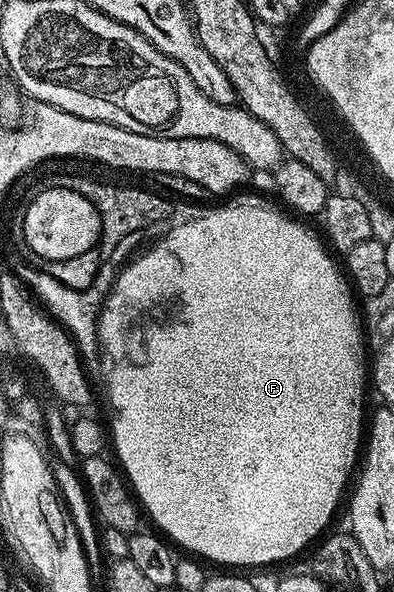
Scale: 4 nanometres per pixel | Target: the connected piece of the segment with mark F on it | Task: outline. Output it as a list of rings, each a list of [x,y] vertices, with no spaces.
[[[258,197],[230,201],[227,205],[175,208],[169,217],[120,239],[117,247],[101,262],[92,287],[83,290],[64,287],[64,283],[52,279],[52,275],[43,273],[33,265],[26,263],[20,269],[21,278],[47,310],[74,309],[74,317],[82,317],[82,309],[94,309],[94,341],[82,341],[77,348],[89,372],[94,377],[98,376],[106,392],[106,401],[114,412],[109,428],[112,430],[112,449],[114,445],[118,452],[117,464],[125,480],[132,486],[141,508],[150,512],[151,519],[159,525],[157,528],[175,546],[183,545],[199,558],[219,561],[222,567],[270,565],[273,561],[286,561],[296,556],[309,541],[317,542],[327,532],[326,524],[333,519],[338,504],[341,501],[343,504],[344,494],[351,484],[364,445],[364,422],[368,417],[368,353],[366,357],[362,321],[354,306],[355,294],[339,262],[337,265],[330,258],[331,250],[323,244],[319,234],[305,229],[301,220],[293,216],[285,217],[281,213],[283,210],[278,209],[265,205]]]

